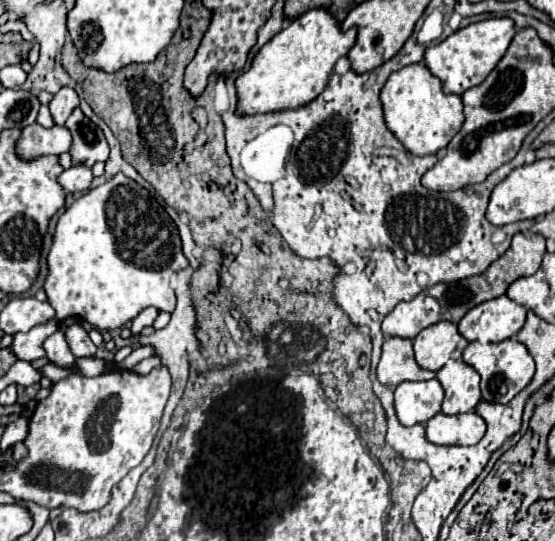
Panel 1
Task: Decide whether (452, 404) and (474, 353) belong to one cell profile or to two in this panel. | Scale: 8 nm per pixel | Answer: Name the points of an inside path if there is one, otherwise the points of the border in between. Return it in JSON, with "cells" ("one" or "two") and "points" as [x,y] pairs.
{"cells":"two","points":[[462,359],[467,364],[469,364],[469,366],[472,366],[478,372],[478,377],[480,377],[482,401]]}

